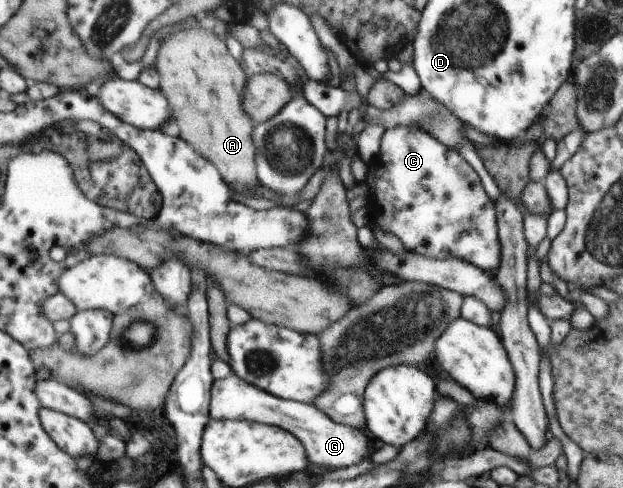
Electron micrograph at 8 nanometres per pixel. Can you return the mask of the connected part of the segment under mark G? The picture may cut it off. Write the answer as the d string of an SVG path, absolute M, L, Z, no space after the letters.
M235 373L226 378L214 380L210 417L213 420L249 420L279 426L281 429L291 432L296 438L299 438L299 441L306 449L308 460L311 460L311 463L316 463L326 468L346 468L347 466L358 464L365 457L370 457L369 453L372 453L374 450L372 448L370 451L369 443L373 439L366 431L358 430L357 428L332 420L331 417L326 416L326 413L322 412L313 403L306 404L305 402L296 402L295 400L284 400L283 398L275 397L275 394L250 384Z

